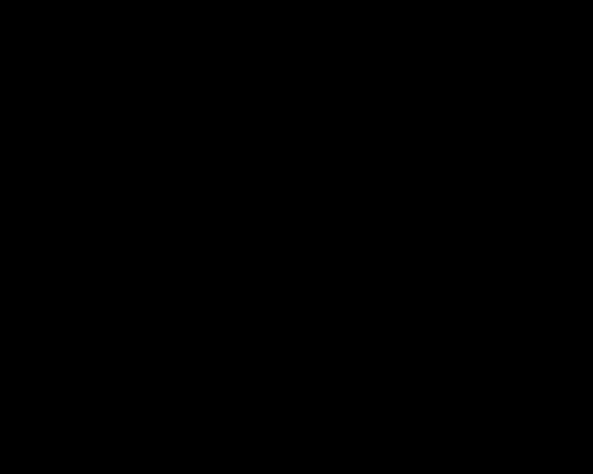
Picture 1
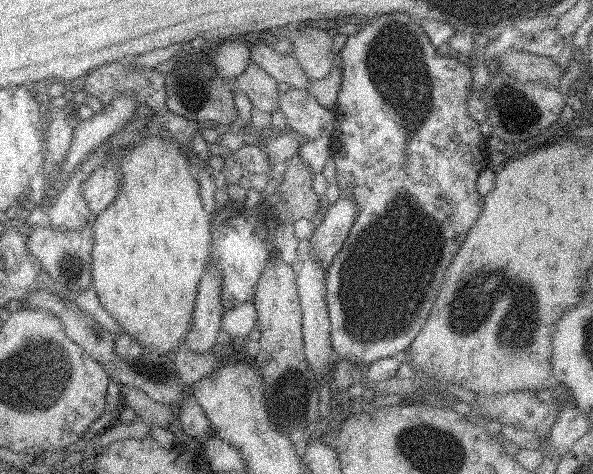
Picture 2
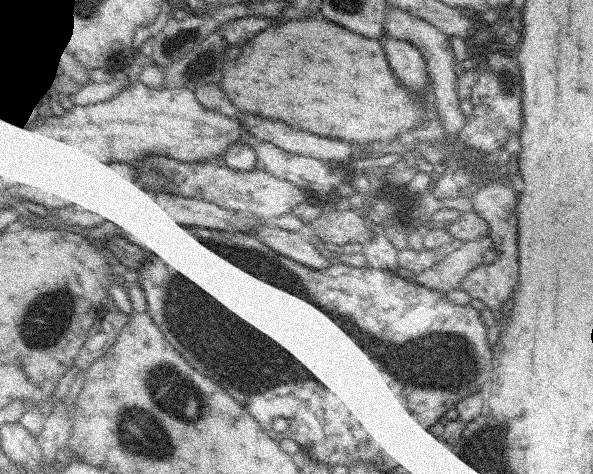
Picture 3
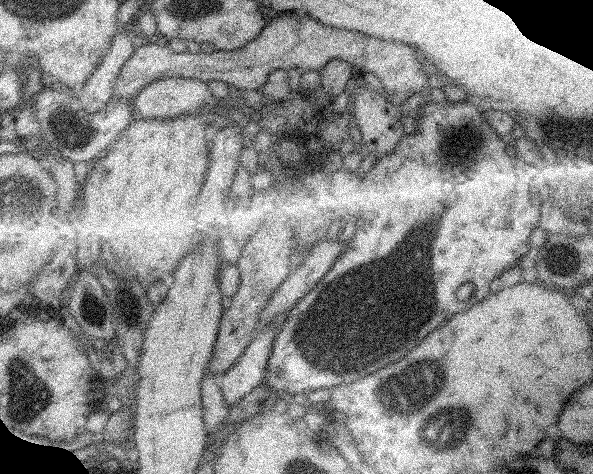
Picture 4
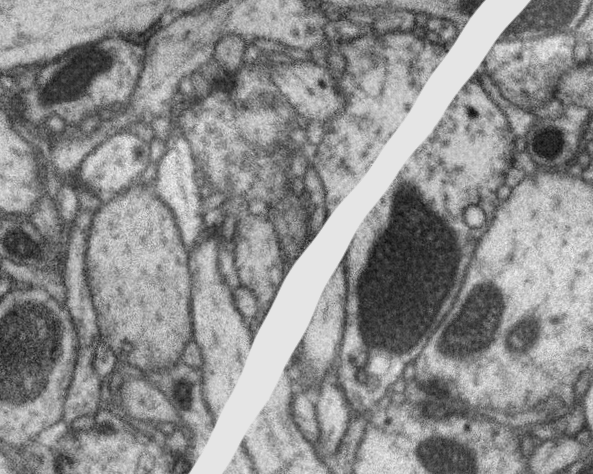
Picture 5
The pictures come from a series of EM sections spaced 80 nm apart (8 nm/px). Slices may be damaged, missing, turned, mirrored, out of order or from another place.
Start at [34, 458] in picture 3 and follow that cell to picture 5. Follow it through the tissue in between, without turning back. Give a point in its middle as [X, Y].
[554, 456]

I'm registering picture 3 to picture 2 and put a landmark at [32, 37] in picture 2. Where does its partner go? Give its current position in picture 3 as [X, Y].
[567, 31]

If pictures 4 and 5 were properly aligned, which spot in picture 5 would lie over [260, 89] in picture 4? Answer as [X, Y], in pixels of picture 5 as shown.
[177, 112]

